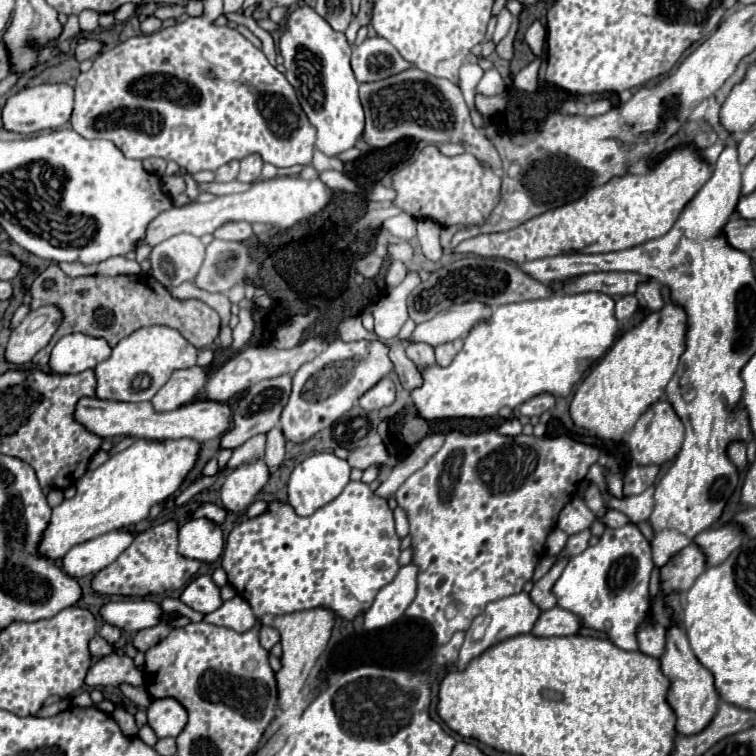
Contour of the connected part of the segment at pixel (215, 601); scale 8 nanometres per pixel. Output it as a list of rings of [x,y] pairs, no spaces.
[[[208,574],[194,578],[184,592],[180,594],[180,600],[190,606],[192,610],[200,612],[200,614],[208,614],[214,612],[216,608],[222,606],[222,598],[220,598],[220,588],[212,582],[212,578]]]

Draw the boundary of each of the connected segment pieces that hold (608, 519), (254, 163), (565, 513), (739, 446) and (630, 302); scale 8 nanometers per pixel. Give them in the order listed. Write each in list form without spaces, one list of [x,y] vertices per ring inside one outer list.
[[[608,510],[608,514],[606,514],[604,518],[600,518],[600,522],[602,522],[604,526],[620,528],[620,526],[624,526],[624,524],[630,522],[630,520],[628,520],[626,514],[622,514],[622,512],[618,512],[618,510]]]
[[[256,154],[244,158],[240,162],[240,174],[238,174],[238,180],[240,182],[256,182],[260,178],[260,172],[262,172],[262,164],[260,158],[256,158]]]
[[[574,498],[572,502],[568,502],[568,506],[564,506],[564,510],[560,512],[558,518],[558,528],[564,530],[566,534],[578,534],[586,528],[590,528],[590,524],[594,522],[594,514],[592,510],[586,506],[586,502],[582,498]]]
[[[732,442],[728,448],[728,456],[738,466],[738,470],[742,470],[746,466],[746,444],[744,442]]]
[[[622,296],[616,300],[616,318],[618,320],[628,320],[634,312],[638,310],[638,300],[636,296]]]

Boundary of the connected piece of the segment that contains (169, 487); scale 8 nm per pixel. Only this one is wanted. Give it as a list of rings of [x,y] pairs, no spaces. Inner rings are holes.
[[[192,438],[136,440],[132,446],[106,460],[100,468],[88,470],[76,480],[76,496],[66,498],[52,508],[50,522],[38,544],[38,554],[54,562],[76,544],[148,518],[154,504],[164,502],[182,486],[188,472],[194,468],[198,454],[200,442]]]

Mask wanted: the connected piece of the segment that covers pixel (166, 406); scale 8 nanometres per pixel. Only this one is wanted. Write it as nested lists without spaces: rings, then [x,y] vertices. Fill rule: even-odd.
[[[194,366],[192,370],[176,370],[176,374],[172,374],[172,378],[152,398],[154,410],[168,412],[192,402],[196,398],[196,390],[204,386],[206,378],[206,368],[200,366]]]

